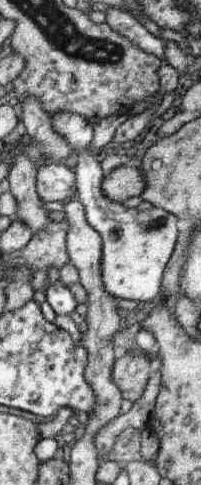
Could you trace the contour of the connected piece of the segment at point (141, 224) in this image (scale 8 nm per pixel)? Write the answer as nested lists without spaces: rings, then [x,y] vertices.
[[[60,110],[59,112],[54,112],[49,115],[49,122],[51,125],[51,130],[57,136],[63,138],[65,143],[69,146],[72,152],[75,152],[73,156],[73,162],[70,164],[73,167],[73,173],[75,174],[75,190],[78,192],[77,200],[80,202],[80,205],[83,207],[84,219],[99,233],[101,237],[101,278],[103,283],[103,289],[107,291],[108,294],[111,295],[112,299],[116,299],[114,297],[119,297],[120,299],[132,299],[132,301],[138,301],[140,306],[150,306],[154,302],[158,301],[159,295],[159,287],[161,284],[161,275],[163,274],[166,263],[168,263],[169,257],[173,252],[175,241],[177,240],[177,231],[176,231],[176,220],[177,217],[174,217],[170,212],[164,211],[160,208],[155,208],[152,206],[149,209],[145,209],[144,211],[136,211],[134,208],[126,208],[123,207],[119,203],[108,200],[103,193],[101,192],[101,179],[103,178],[102,171],[100,170],[99,163],[97,163],[92,155],[87,150],[88,145],[91,143],[91,137],[93,136],[93,126],[87,120],[85,120],[82,116],[75,114],[74,112],[69,112],[66,110]]]

